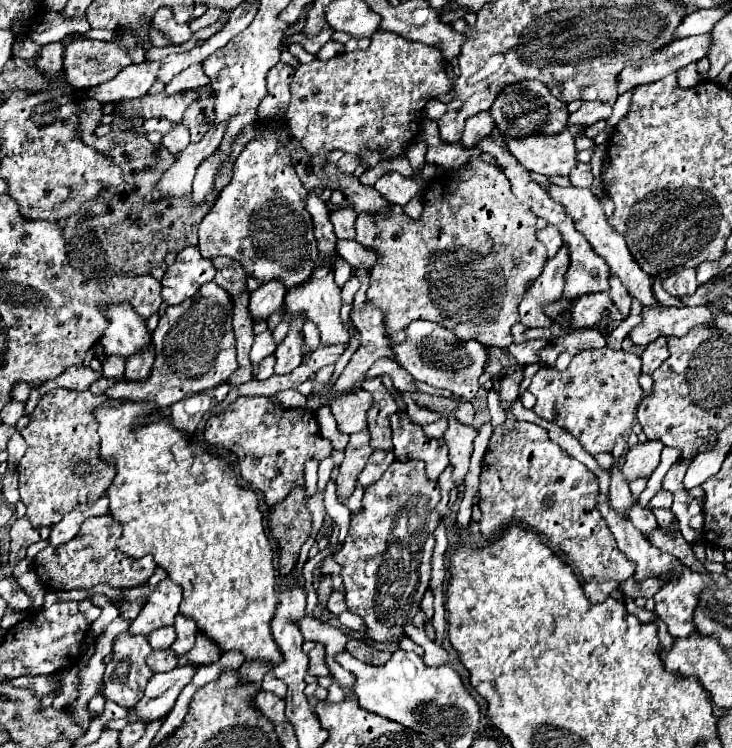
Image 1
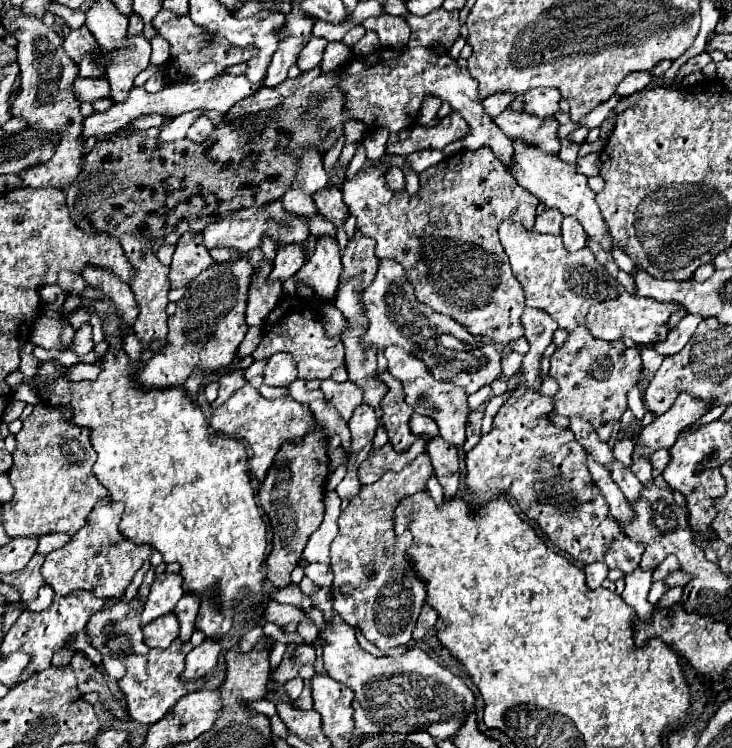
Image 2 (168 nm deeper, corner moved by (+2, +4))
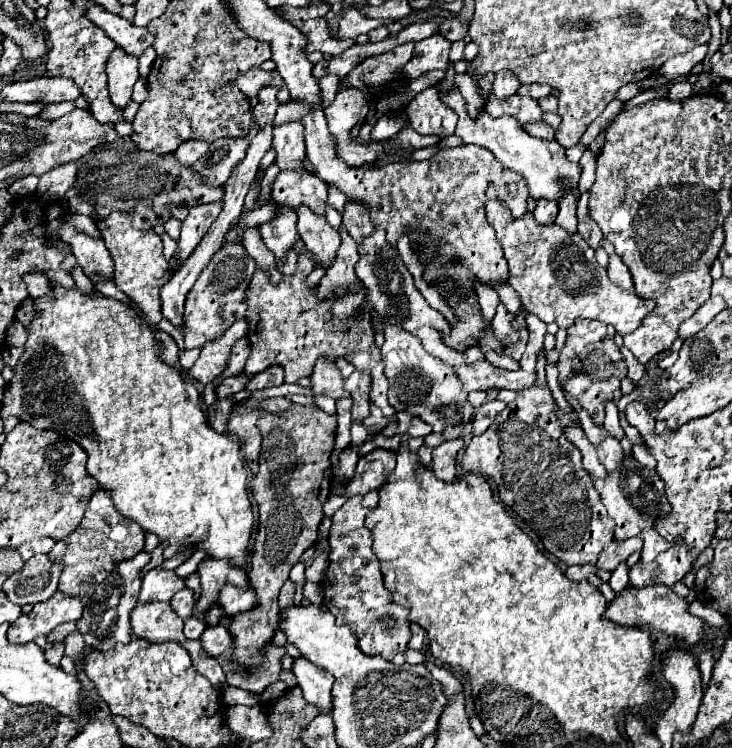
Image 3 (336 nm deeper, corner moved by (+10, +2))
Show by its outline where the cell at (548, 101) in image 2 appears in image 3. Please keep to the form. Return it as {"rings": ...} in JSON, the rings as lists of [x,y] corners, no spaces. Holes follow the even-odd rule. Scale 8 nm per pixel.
{"rings":[[[534,83],[534,85],[520,85],[518,87],[518,91],[516,91],[516,95],[520,95],[520,97],[532,97],[532,99],[542,99],[542,97],[548,97],[550,95],[550,87],[548,85],[538,85],[538,83]]]}

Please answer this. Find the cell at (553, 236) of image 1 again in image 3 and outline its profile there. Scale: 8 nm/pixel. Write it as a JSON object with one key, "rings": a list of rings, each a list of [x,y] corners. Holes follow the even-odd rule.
{"rings":[[[538,199],[536,201],[536,209],[534,209],[534,219],[542,225],[550,225],[554,223],[558,213],[558,203],[554,201],[546,201],[546,199]]]}

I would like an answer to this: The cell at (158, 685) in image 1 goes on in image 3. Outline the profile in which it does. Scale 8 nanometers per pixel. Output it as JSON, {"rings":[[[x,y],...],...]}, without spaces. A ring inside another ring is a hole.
{"rings":[[[216,625],[216,627],[206,627],[206,631],[200,637],[200,643],[210,657],[220,657],[232,645],[232,637],[226,627]]]}

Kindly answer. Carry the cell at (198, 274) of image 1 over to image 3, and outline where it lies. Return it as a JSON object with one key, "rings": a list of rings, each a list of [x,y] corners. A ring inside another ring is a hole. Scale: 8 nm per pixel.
{"rings":[[[222,201],[206,203],[206,205],[198,205],[190,209],[188,217],[182,223],[182,231],[178,239],[180,261],[184,261],[194,251],[194,247],[198,245],[198,239],[202,239],[202,235],[208,231],[212,221],[218,217],[220,209],[222,209]]]}

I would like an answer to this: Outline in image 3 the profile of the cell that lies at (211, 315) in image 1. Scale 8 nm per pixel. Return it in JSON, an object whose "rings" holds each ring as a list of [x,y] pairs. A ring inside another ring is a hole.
{"rings":[[[226,243],[214,255],[210,265],[202,271],[198,277],[198,283],[190,289],[186,297],[186,307],[184,307],[184,325],[182,325],[182,335],[184,335],[184,349],[194,349],[194,347],[204,347],[210,339],[218,339],[230,327],[230,323],[244,319],[246,315],[246,287],[254,275],[254,259],[248,257],[246,249],[240,243]]]}

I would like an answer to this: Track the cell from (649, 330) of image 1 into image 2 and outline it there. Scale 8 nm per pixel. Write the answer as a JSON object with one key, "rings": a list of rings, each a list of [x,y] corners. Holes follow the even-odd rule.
{"rings":[[[512,219],[502,221],[498,233],[506,255],[510,257],[512,271],[526,291],[526,305],[546,311],[568,333],[582,325],[588,327],[594,337],[606,341],[630,337],[636,345],[654,345],[666,339],[668,317],[678,305],[630,295],[618,281],[612,281],[606,267],[598,263],[588,247],[570,253],[560,235],[542,235],[534,229],[528,231]]]}

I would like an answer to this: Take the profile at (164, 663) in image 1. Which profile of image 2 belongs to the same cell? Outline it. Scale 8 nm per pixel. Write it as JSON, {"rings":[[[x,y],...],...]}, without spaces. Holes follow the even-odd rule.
{"rings":[[[176,639],[168,649],[150,649],[148,655],[130,655],[126,657],[126,675],[118,679],[120,691],[126,697],[128,713],[134,721],[144,725],[154,725],[172,713],[174,705],[188,693],[198,691],[204,685],[204,679],[182,681],[184,657],[192,651],[190,641]]]}

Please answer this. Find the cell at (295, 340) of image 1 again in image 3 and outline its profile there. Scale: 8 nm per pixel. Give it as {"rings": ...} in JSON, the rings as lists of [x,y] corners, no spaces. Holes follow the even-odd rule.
{"rings":[[[278,365],[268,367],[266,371],[260,371],[258,375],[254,375],[250,379],[250,383],[246,385],[246,389],[254,391],[254,389],[264,389],[264,387],[274,387],[274,385],[282,385],[284,383],[284,371]]]}

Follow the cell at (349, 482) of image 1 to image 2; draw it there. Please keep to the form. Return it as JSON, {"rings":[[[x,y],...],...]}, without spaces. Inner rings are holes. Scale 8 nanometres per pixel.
{"rings":[[[368,403],[358,405],[358,409],[354,409],[352,419],[348,421],[350,433],[352,433],[352,451],[350,457],[354,457],[368,441],[372,441],[376,427],[378,427],[378,417],[374,413],[374,407]]]}

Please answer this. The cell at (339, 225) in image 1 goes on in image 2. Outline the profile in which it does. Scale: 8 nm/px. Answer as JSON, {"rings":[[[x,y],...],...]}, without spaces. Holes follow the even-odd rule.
{"rings":[[[326,185],[324,189],[314,193],[314,205],[318,209],[320,215],[324,215],[328,221],[334,223],[334,227],[342,227],[346,217],[348,217],[348,209],[342,201],[342,193],[336,185]]]}

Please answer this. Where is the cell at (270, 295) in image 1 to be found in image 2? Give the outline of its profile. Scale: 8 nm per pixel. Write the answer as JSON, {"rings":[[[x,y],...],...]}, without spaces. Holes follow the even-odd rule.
{"rings":[[[280,243],[276,249],[278,255],[274,259],[274,271],[270,273],[270,281],[286,281],[288,277],[296,275],[296,271],[306,263],[306,249],[298,243]]]}

